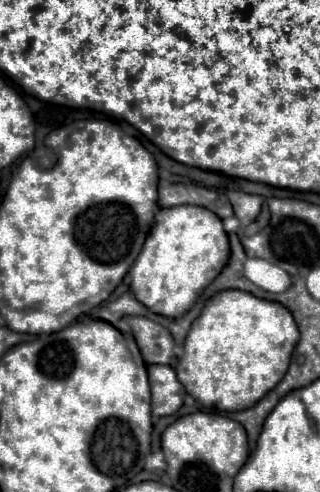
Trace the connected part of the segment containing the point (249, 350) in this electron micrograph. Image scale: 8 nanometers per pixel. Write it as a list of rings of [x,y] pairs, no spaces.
[[[221,290],[205,302],[203,312],[191,324],[183,342],[183,356],[177,364],[177,378],[185,390],[205,408],[217,412],[237,412],[257,404],[285,376],[293,348],[299,340],[299,330],[293,314],[279,302],[269,302],[245,290]]]

